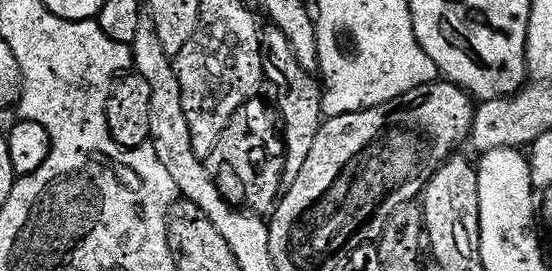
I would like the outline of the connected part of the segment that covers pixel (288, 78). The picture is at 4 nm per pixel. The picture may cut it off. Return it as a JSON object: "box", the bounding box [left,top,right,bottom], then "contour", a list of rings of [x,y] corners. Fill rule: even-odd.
{"box":[261,25,322,188],"contour":[[[273,25],[269,26],[268,29],[268,31],[263,30],[261,32],[261,63],[267,84],[269,86],[270,84],[274,85],[277,99],[283,101],[281,105],[278,105],[278,109],[285,121],[286,163],[282,183],[287,188],[296,181],[297,177],[300,177],[305,160],[309,156],[309,150],[312,149],[313,142],[316,139],[316,133],[321,127],[322,89],[319,82],[309,72],[301,68],[287,37]],[[297,113],[298,117],[296,117]]]}

